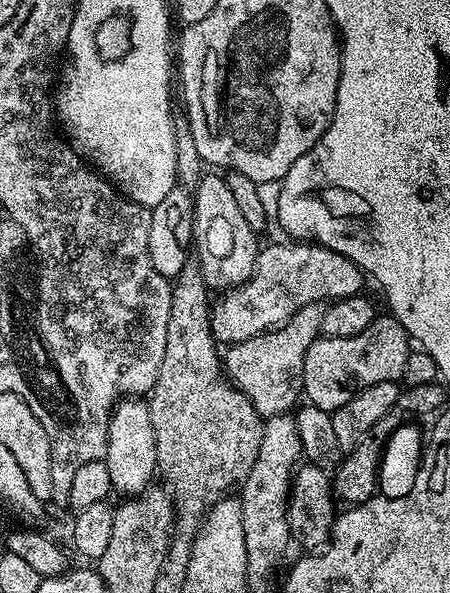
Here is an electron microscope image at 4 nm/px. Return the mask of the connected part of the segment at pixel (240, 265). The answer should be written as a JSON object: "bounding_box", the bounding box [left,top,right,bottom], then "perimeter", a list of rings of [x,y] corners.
{"bounding_box":[193,176,261,291],"perimeter":[[[200,176],[198,185],[193,189],[193,200],[195,202],[195,219],[193,222],[193,253],[199,262],[203,278],[208,290],[226,291],[234,289],[236,285],[244,285],[251,277],[251,272],[255,269],[255,257],[261,248],[257,235],[245,223],[241,210],[237,208],[237,199],[233,199],[233,191],[229,191],[226,180],[220,177]]]}

